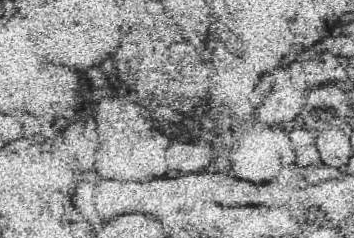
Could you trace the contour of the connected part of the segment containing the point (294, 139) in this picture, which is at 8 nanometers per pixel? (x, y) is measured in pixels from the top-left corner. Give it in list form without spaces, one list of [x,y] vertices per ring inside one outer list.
[[[294,128],[290,134],[290,144],[294,148],[294,164],[300,168],[306,166],[322,166],[316,152],[316,134],[306,128]]]

